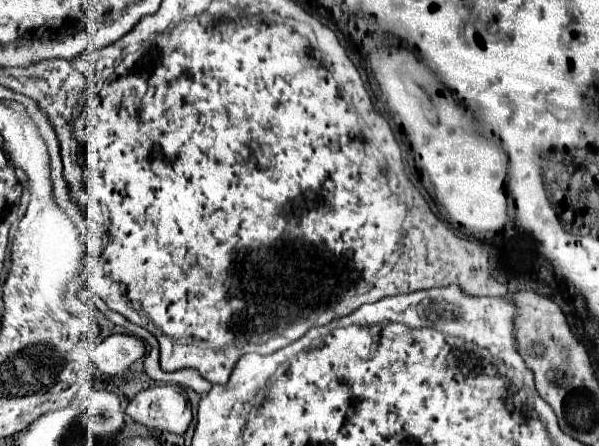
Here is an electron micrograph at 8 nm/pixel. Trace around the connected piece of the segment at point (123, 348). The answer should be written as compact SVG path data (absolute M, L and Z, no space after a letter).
M110 335L106 337L96 349L94 349L94 363L96 367L114 377L114 375L122 375L138 357L144 355L144 345L138 337L134 335Z

